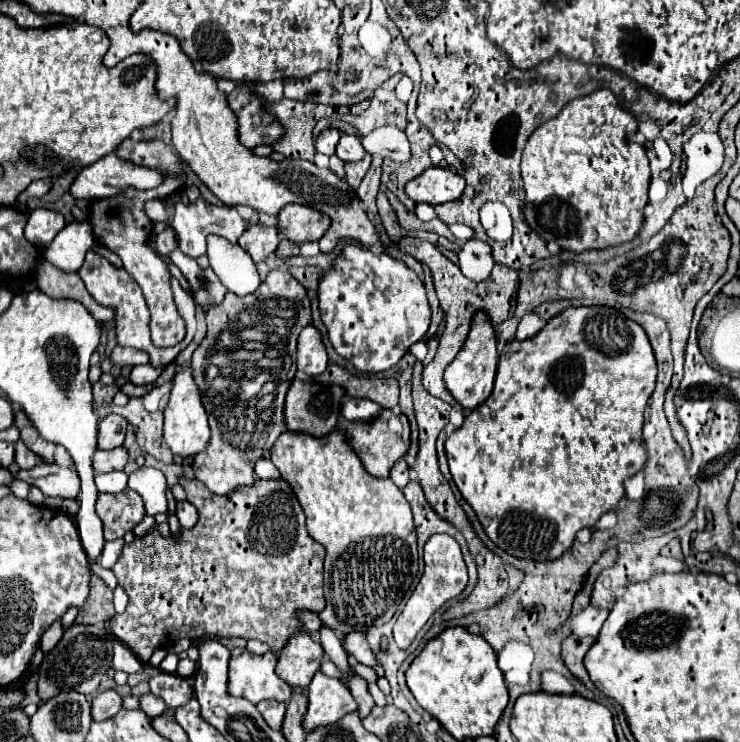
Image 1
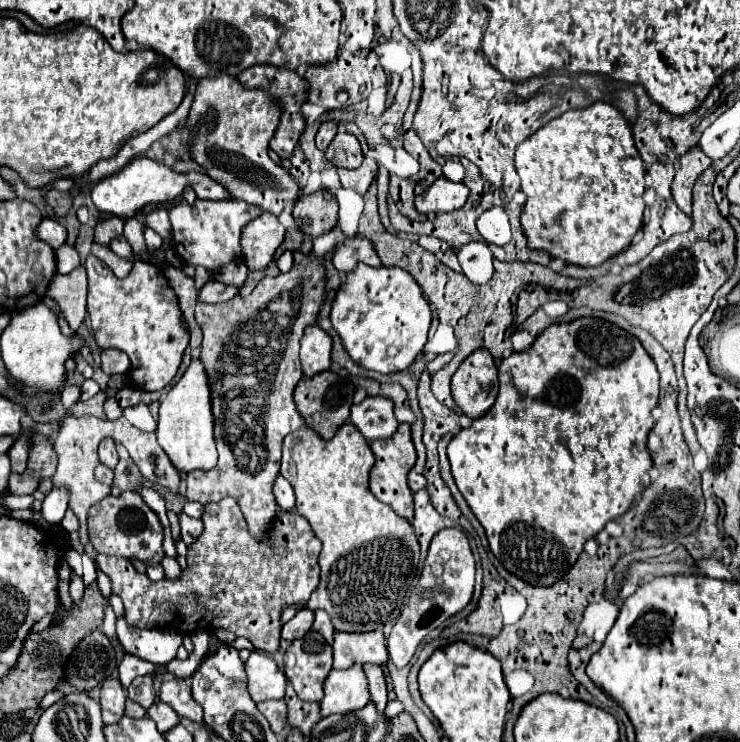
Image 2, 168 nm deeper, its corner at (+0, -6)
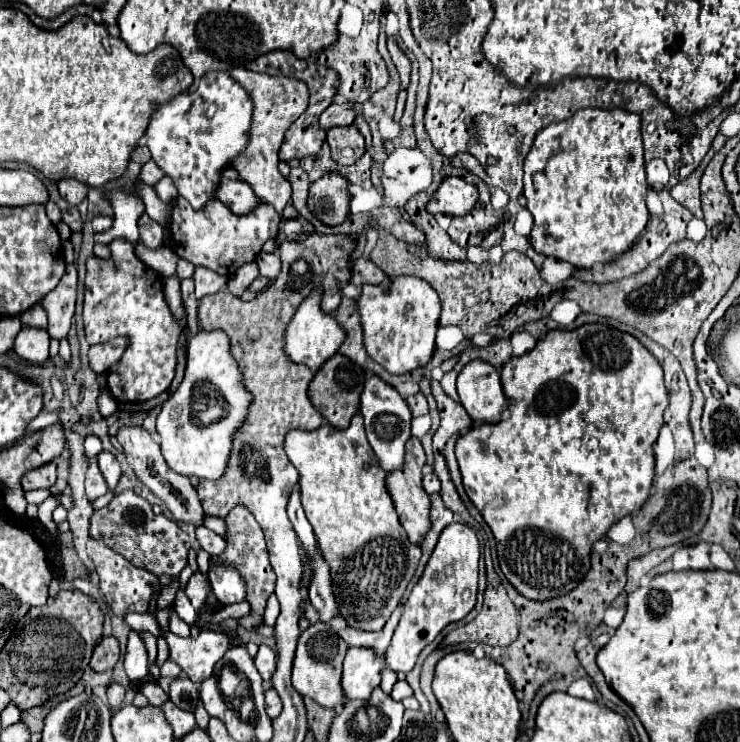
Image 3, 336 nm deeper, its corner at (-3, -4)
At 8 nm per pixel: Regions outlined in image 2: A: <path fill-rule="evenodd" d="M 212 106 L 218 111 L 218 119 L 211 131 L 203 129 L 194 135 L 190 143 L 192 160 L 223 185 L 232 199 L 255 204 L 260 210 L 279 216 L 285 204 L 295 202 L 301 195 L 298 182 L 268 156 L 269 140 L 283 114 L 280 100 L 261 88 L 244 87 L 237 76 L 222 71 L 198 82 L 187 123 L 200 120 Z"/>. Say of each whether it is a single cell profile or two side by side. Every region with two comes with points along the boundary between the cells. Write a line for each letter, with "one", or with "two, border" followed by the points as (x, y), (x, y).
A: one

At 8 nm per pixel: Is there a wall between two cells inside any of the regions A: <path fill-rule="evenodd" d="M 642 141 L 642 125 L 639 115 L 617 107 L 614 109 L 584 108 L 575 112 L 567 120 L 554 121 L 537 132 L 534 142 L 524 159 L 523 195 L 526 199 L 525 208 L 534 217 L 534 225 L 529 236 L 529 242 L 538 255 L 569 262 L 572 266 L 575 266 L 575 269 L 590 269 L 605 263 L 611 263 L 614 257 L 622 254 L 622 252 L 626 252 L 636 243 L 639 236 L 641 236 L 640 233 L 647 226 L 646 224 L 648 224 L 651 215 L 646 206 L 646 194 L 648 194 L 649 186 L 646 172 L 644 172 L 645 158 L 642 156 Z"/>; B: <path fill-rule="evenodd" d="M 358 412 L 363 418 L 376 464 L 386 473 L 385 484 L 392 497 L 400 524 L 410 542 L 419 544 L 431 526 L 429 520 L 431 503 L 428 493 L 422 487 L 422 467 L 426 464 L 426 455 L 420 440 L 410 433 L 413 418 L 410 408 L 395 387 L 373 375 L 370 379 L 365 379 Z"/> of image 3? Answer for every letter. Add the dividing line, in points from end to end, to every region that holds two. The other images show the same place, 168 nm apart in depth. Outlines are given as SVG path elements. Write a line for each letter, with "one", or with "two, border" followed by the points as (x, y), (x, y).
A: one
B: two, border (411, 435), (404, 445), (404, 460), (401, 466), (386, 473)

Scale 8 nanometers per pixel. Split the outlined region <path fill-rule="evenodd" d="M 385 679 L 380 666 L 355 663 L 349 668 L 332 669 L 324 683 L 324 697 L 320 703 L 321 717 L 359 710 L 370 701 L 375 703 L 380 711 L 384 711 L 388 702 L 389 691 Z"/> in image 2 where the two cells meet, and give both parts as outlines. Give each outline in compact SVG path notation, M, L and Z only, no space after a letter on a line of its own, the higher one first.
M361 663L345 669L332 669L324 683L321 717L359 710L370 702L368 678Z
M364 665L364 672L368 678L368 688L370 692L370 701L376 704L380 711L388 702L389 687L386 685L386 678L380 666Z

